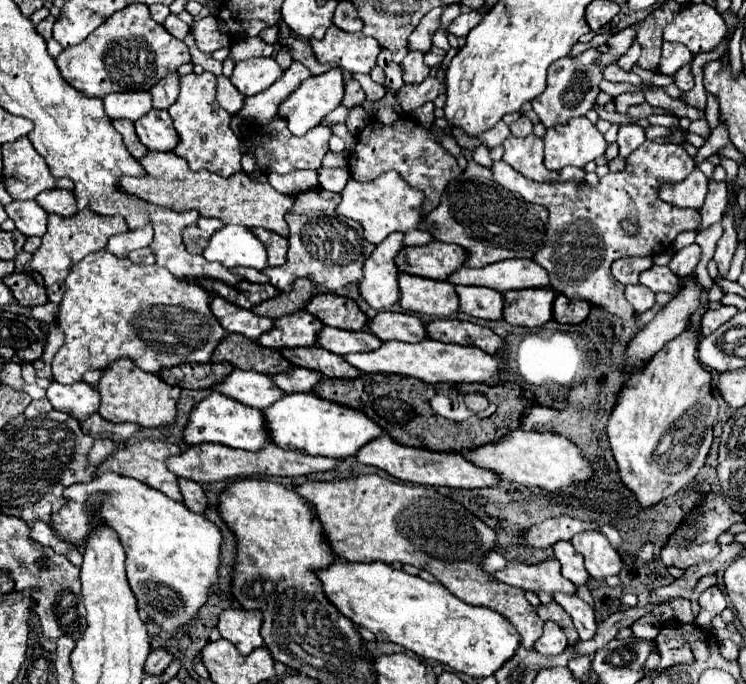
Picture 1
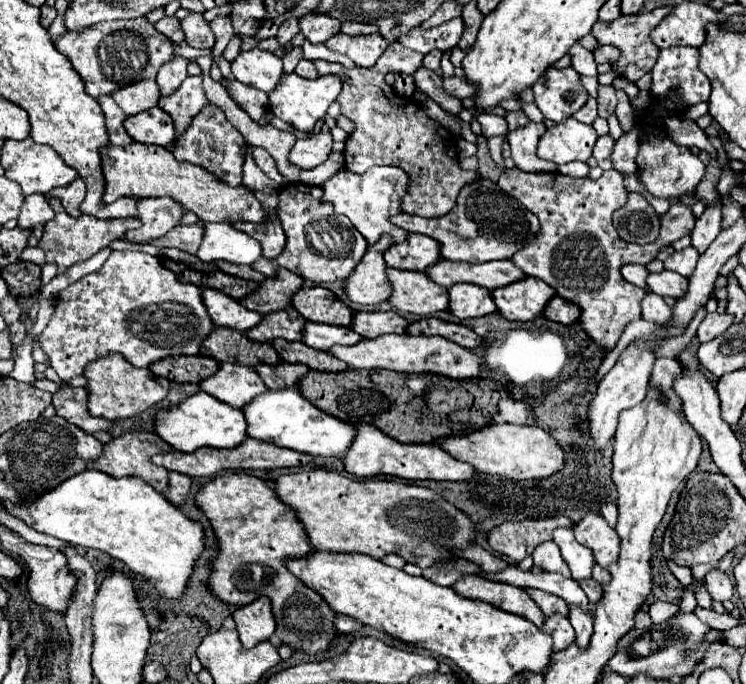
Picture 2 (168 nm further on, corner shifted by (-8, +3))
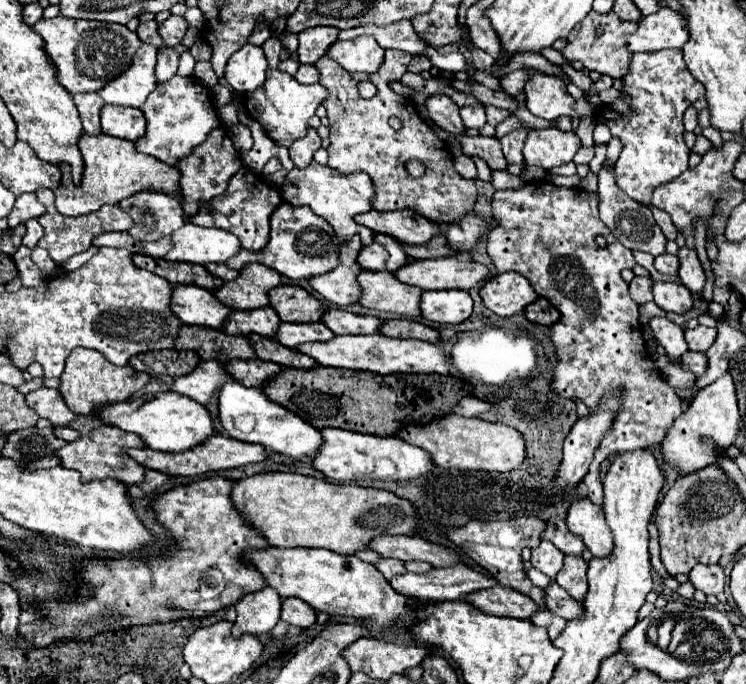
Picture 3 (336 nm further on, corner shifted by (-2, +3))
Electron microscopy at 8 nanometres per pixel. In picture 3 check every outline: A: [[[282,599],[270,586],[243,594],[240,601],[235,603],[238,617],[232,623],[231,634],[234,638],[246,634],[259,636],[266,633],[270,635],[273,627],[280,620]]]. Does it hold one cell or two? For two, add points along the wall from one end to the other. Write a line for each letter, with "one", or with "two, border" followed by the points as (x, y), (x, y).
A: one

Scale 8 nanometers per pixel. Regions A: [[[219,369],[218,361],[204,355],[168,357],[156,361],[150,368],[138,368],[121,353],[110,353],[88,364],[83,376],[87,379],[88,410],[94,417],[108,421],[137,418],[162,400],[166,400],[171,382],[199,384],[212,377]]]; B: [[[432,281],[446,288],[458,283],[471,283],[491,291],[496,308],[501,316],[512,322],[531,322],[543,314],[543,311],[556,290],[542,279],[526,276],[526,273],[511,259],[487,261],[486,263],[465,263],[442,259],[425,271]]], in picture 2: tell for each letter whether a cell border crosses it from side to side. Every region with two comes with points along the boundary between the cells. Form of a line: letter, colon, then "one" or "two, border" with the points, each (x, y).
A: two, border (148, 368), (156, 375), (163, 376), (171, 381)
B: two, border (527, 276), (505, 286), (499, 286), (491, 291)

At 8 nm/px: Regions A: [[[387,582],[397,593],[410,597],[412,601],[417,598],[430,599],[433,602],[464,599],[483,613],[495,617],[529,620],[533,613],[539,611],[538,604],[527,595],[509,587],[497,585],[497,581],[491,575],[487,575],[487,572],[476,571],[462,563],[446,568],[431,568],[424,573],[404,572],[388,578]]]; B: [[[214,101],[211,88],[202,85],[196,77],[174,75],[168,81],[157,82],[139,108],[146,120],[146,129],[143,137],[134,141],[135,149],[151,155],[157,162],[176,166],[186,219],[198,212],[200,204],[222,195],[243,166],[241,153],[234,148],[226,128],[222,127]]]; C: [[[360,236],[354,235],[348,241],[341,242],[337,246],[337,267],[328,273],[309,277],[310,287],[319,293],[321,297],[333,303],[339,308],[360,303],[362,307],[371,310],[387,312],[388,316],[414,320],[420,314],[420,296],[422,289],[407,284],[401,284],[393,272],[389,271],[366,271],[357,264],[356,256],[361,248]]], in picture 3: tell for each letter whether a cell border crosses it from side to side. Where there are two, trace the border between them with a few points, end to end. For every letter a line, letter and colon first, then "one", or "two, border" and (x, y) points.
A: two, border (496, 584), (470, 592), (464, 598)
B: two, border (221, 127), (216, 128), (201, 144), (191, 153), (184, 156), (176, 165)
C: two, border (363, 271), (360, 271), (355, 276), (356, 285), (359, 289), (357, 301)

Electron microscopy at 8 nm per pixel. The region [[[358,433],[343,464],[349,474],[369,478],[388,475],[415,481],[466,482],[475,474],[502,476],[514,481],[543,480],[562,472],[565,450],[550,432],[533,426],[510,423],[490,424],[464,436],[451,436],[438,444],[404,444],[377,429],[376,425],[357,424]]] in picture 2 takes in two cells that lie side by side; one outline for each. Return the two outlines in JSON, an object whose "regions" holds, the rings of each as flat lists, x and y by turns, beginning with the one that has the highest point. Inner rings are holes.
{"regions":[[[510,423,490,424,464,436,451,436,438,441,455,459,468,463,478,473,502,476,514,481,543,480,562,472,566,466,565,450,550,432,533,426]],[[357,424,357,426,357,437,343,458,344,467,349,474,361,478,391,475,413,483,426,479,438,482,466,482,472,480,478,473,472,465,455,459,450,453,441,449,440,445,399,443,377,429,376,425]]]}

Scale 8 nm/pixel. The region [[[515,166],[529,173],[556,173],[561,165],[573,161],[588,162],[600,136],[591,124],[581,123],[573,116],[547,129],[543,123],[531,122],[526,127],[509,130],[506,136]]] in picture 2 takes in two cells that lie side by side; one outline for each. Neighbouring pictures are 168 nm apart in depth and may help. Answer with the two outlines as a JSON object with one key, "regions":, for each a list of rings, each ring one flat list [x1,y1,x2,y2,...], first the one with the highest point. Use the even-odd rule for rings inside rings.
{"regions":[[[571,116,546,130,537,145,537,154,540,159,559,166,577,160,588,162,599,139,591,124]],[[531,122,526,127,509,130,507,133,506,139,511,149,511,157,515,166,521,171,536,174,558,172,559,165,544,161,537,154,537,145,546,130,544,122]]]}

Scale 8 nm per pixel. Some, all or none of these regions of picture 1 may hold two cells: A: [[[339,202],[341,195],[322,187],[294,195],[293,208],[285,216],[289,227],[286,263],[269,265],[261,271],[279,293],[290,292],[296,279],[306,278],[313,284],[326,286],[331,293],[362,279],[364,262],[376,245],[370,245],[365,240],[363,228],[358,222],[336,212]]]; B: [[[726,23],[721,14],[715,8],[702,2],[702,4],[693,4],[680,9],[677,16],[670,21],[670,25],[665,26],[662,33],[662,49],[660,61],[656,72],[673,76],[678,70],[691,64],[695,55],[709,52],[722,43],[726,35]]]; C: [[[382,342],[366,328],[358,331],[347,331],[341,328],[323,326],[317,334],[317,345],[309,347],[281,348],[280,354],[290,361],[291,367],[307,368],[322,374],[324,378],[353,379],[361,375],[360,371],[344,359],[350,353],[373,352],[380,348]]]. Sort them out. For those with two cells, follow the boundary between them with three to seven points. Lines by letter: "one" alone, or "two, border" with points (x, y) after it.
A: one
B: two, border (663, 42), (678, 41), (695, 54)
C: two, border (316, 345), (330, 351), (343, 356)

